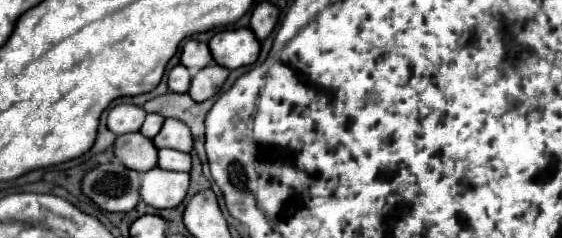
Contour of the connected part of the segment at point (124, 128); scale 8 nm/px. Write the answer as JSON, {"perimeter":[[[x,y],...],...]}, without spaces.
{"perimeter":[[[118,104],[108,112],[108,130],[112,130],[116,136],[138,132],[144,118],[146,118],[144,108],[134,104]]]}

